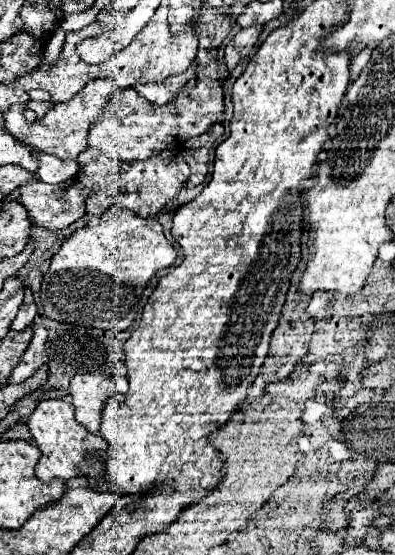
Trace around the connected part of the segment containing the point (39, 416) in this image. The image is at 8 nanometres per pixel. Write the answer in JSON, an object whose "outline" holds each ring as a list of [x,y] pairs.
{"outline":[[[45,399],[35,407],[27,425],[29,425],[29,431],[33,435],[33,443],[41,451],[41,459],[35,467],[37,479],[41,479],[41,481],[49,481],[55,477],[71,479],[71,477],[81,477],[81,475],[95,477],[95,479],[103,477],[105,471],[99,469],[99,465],[89,463],[91,461],[89,451],[99,451],[99,449],[105,451],[107,441],[101,435],[89,433],[81,423],[75,421],[71,403],[67,403],[63,399]]]}

